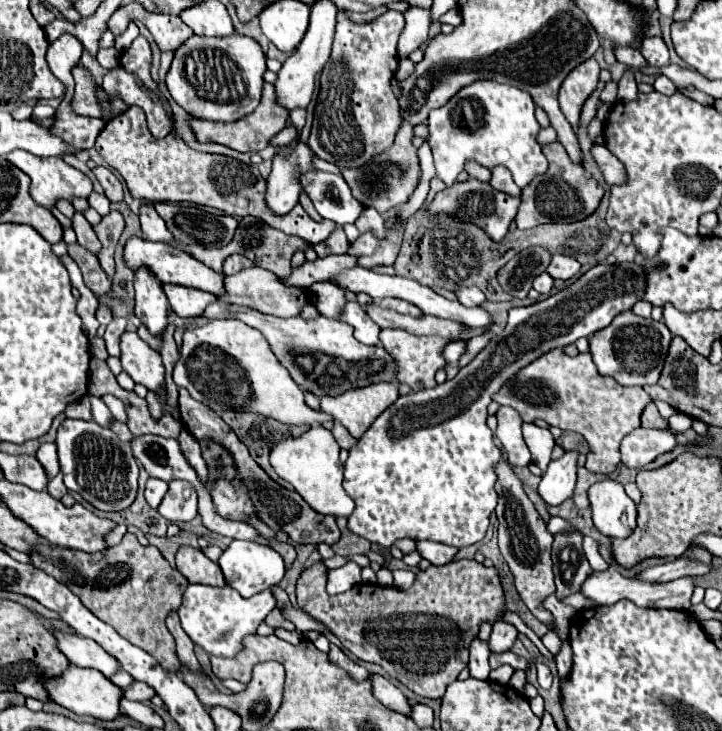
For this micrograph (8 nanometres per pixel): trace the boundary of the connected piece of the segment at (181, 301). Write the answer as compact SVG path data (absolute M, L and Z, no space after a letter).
M165 284L163 292L171 304L171 310L181 318L197 318L211 302L217 300L213 294L205 294L203 290L193 290L185 286Z

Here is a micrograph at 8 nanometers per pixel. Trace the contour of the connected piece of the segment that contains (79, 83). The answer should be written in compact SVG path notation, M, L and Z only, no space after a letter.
M75 66L71 70L71 74L75 78L75 94L71 100L73 112L79 116L103 120L103 110L101 110L99 98L97 98L97 84L95 84L91 72L83 66Z

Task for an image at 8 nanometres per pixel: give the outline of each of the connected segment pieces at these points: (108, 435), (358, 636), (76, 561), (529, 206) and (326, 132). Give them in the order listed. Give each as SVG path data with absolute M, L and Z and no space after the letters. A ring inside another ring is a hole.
M67 418L57 430L55 444L67 490L81 494L83 500L103 512L121 512L133 504L139 468L131 454L131 446L121 442L113 430L101 428L95 420L85 422Z
M455 560L449 566L429 566L427 570L417 572L415 582L409 590L357 584L343 594L329 596L325 584L327 568L323 566L323 562L307 568L297 582L299 608L309 612L315 620L323 622L359 660L379 664L391 678L397 678L415 694L425 698L443 698L445 688L455 682L461 670L467 666L469 646L479 634L479 624L487 620L487 616L493 616L493 622L497 622L507 610L497 570L485 568L477 560Z
M127 532L119 546L93 554L39 542L29 558L35 568L65 584L97 618L117 628L117 632L131 644L157 658L165 670L177 672L181 668L175 640L165 626L165 618L171 610L181 606L181 596L189 582L179 570L171 568L155 546L141 546L137 536Z
M557 140L551 144L545 144L543 154L549 162L549 170L541 176L535 176L531 180L531 184L527 184L523 188L523 192L521 192L523 202L515 216L519 230L535 228L535 226L547 224L547 222L565 222L567 224L567 222L583 220L599 208L599 202L605 194L603 186L581 164L573 162ZM537 186L539 186L539 212L537 212Z
M339 10L329 62L321 70L321 88L307 146L311 152L339 168L357 168L373 154L389 148L401 124L391 80L399 68L397 38L405 24L403 14L387 10L373 22L357 24Z

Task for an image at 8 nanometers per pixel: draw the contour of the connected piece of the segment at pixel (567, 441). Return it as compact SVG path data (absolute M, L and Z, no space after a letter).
M563 432L563 434L555 440L555 444L561 446L565 452L567 452L567 450L577 450L577 452L581 452L583 456L589 452L585 440L583 440L579 434L573 434L573 432Z

